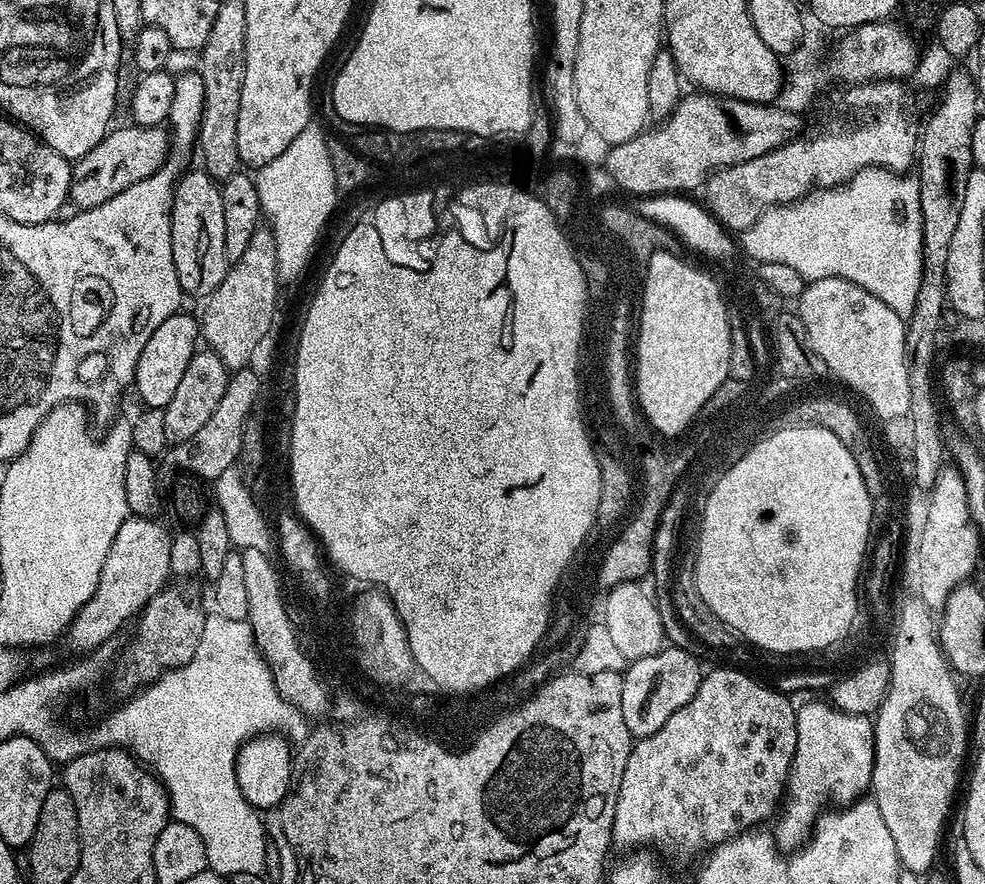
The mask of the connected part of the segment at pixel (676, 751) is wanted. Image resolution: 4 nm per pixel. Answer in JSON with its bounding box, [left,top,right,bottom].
[612,668,798,857]

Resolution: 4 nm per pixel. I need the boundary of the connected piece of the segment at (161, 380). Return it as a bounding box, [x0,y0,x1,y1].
[134,310,201,408]

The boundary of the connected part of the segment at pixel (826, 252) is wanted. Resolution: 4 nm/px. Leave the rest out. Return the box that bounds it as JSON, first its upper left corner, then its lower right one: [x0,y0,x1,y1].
[742,168,922,318]

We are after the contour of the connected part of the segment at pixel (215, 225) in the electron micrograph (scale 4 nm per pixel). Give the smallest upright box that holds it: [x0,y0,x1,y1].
[172,167,230,297]

